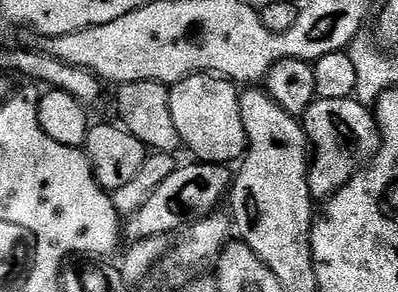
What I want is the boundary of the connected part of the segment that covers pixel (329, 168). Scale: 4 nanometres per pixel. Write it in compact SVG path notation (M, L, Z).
M316 98L301 117L309 145L307 185L312 197L329 198L348 183L361 165L370 160L379 148L379 123L370 107L358 104L358 99L320 100Z

